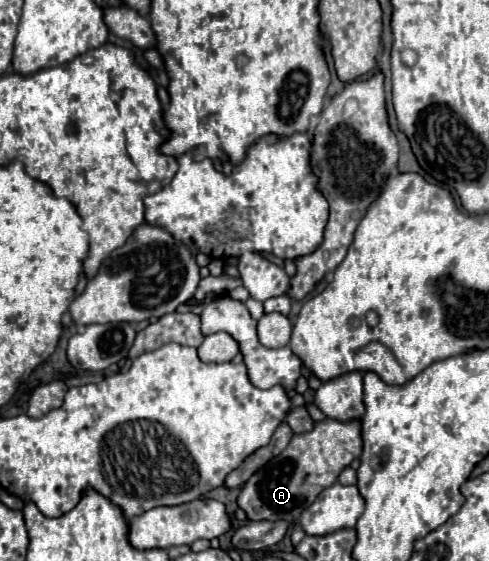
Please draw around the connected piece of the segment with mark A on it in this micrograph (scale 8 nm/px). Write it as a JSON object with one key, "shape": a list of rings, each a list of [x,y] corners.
{"shape":[[[322,419],[314,423],[314,429],[308,433],[294,435],[290,445],[272,461],[268,461],[258,473],[250,477],[250,481],[242,487],[242,503],[238,497],[238,505],[246,511],[250,521],[296,521],[300,513],[314,503],[322,489],[334,485],[344,467],[348,467],[362,453],[362,437],[360,437],[360,419],[352,421],[336,421]]]}

